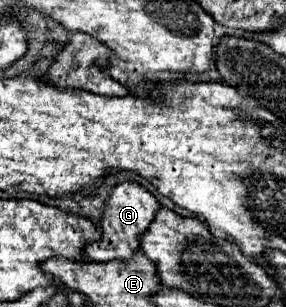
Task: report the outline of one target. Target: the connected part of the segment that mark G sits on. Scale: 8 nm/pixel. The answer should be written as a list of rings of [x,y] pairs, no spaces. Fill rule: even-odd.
[[[123,182],[123,184],[115,186],[113,194],[107,202],[103,220],[101,220],[103,238],[85,248],[87,260],[93,260],[93,262],[129,260],[141,248],[139,236],[149,228],[149,224],[153,222],[159,208],[161,208],[161,204],[157,202],[157,198],[151,192],[147,192],[143,186],[139,186],[137,182]]]

